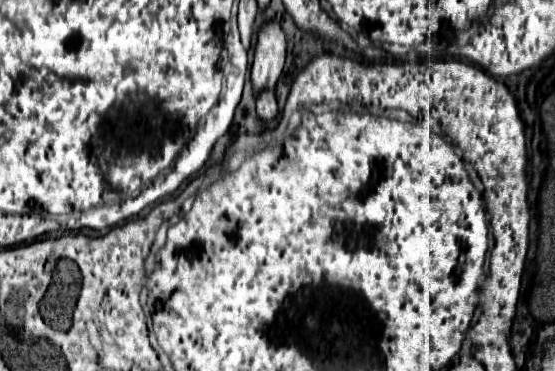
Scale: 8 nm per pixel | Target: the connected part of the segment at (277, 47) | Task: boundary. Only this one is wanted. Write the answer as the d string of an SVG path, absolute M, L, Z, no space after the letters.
M267 21L257 33L255 57L251 65L251 81L255 95L265 87L275 87L287 53L287 39L277 21Z

